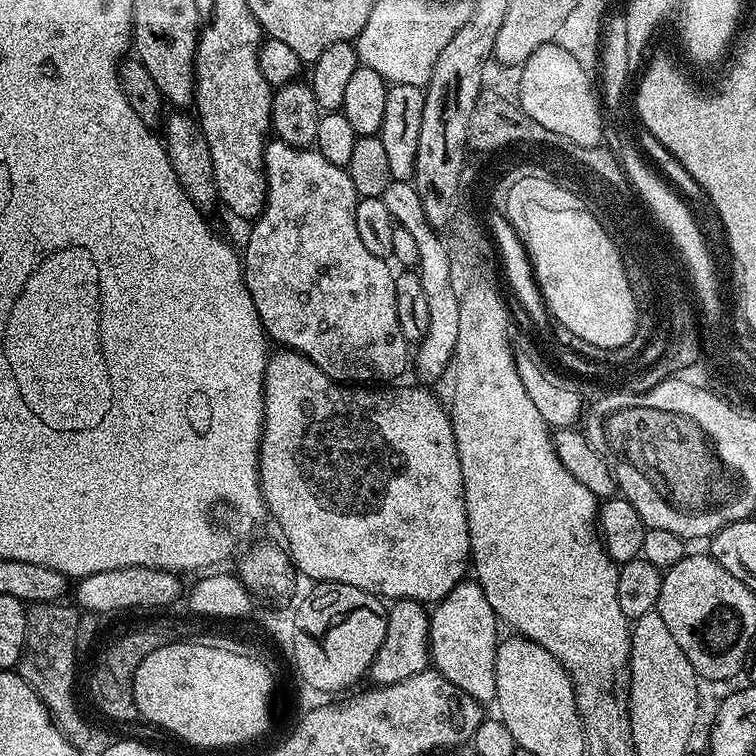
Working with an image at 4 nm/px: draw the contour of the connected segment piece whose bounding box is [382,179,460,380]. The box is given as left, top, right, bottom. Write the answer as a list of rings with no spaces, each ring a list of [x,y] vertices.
[[[393,180],[386,186],[382,197],[386,210],[390,210],[393,221],[399,227],[410,230],[414,243],[418,245],[418,275],[426,303],[430,305],[430,330],[424,340],[419,341],[414,352],[414,372],[424,380],[436,380],[444,371],[449,371],[456,354],[458,342],[459,294],[452,280],[452,253],[449,245],[440,238],[441,233],[430,226],[426,210],[422,210],[422,200],[412,180]]]

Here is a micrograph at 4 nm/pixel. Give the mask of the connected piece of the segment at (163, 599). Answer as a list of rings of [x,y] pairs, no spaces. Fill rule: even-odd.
[[[119,568],[102,570],[77,579],[74,584],[75,603],[84,612],[105,614],[104,612],[128,612],[131,608],[164,608],[176,599],[181,599],[181,577],[174,572],[157,568]]]

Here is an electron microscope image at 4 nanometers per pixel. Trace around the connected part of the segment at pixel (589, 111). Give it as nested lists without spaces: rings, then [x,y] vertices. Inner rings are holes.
[[[560,43],[544,44],[534,50],[518,73],[518,103],[522,111],[530,114],[534,122],[538,122],[538,126],[546,126],[546,130],[558,134],[561,141],[574,147],[601,147],[606,129],[604,130],[604,120],[600,117],[602,104],[597,89],[592,89],[593,77],[582,66],[578,66],[578,61]]]

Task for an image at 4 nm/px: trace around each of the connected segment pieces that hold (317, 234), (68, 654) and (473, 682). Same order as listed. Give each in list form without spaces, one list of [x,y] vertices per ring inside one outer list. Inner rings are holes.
[[[272,138],[264,145],[264,177],[268,180],[268,193],[264,199],[264,208],[255,220],[251,221],[248,241],[242,248],[242,267],[244,281],[254,298],[254,306],[260,315],[260,321],[269,341],[276,340],[281,349],[301,352],[306,359],[314,362],[326,375],[337,382],[392,382],[410,368],[410,341],[402,334],[398,326],[398,306],[396,305],[396,276],[388,269],[388,260],[378,258],[366,250],[362,238],[358,238],[358,222],[354,222],[357,194],[354,182],[350,182],[347,171],[334,162],[326,162],[322,154],[312,148],[291,148],[279,138]]]
[[[49,602],[27,605],[28,637],[18,671],[20,677],[40,695],[40,700],[48,707],[48,715],[56,727],[76,746],[88,744],[88,732],[84,732],[85,713],[80,713],[80,708],[76,705],[76,635],[81,613],[69,604]]]
[[[472,578],[456,584],[454,590],[431,609],[428,621],[431,667],[481,706],[488,706],[496,699],[496,624],[498,618],[490,606],[490,598],[486,598],[482,585]]]

